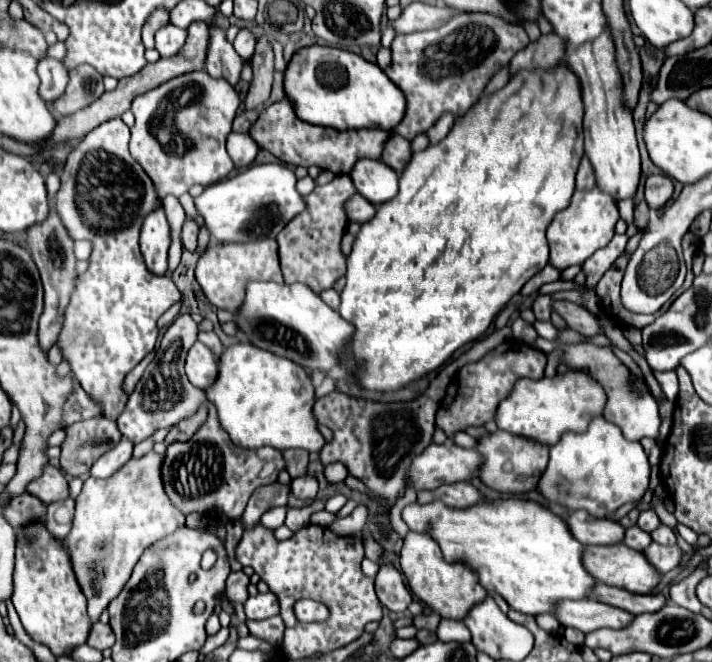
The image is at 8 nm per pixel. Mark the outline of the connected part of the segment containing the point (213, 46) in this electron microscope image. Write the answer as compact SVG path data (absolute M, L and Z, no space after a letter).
M210 29L210 45L206 57L206 73L212 77L222 77L236 85L240 81L244 59L234 51L232 43L224 39L222 29Z

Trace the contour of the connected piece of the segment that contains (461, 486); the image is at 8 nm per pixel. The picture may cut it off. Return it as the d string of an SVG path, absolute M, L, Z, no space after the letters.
M450 483L444 487L438 487L434 491L418 491L418 503L432 503L432 501L442 501L448 507L470 507L478 503L482 495L476 491L474 485L470 483Z

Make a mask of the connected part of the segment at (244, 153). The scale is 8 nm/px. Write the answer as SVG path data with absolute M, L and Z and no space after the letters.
M230 133L228 135L228 153L234 161L236 169L244 169L254 163L258 147L246 133Z

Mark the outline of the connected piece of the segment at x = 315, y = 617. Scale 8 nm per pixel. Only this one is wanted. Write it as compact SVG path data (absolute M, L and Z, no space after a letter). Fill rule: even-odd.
M302 599L296 603L296 617L304 623L312 623L312 621L324 621L328 617L328 609L322 603L310 601L310 599Z

